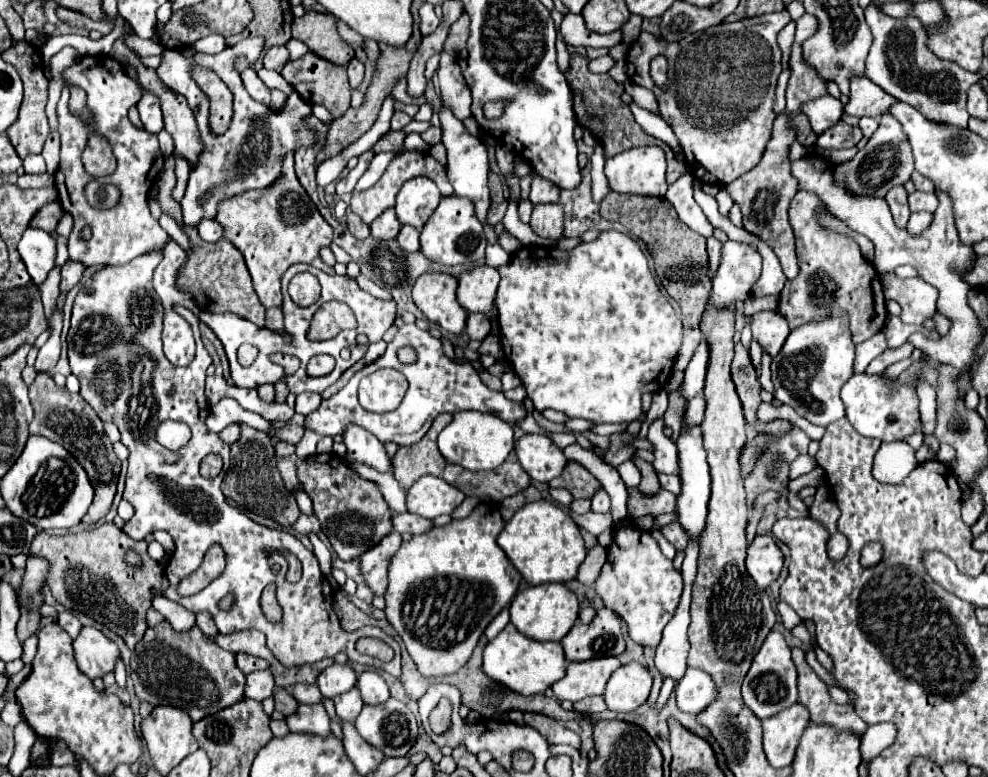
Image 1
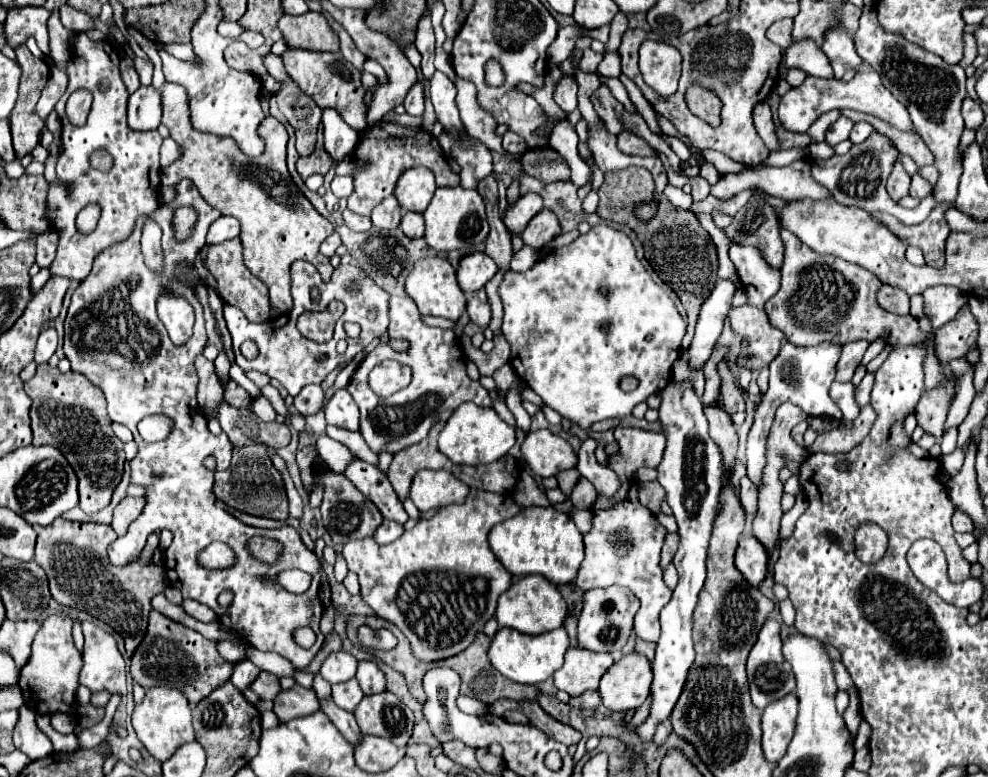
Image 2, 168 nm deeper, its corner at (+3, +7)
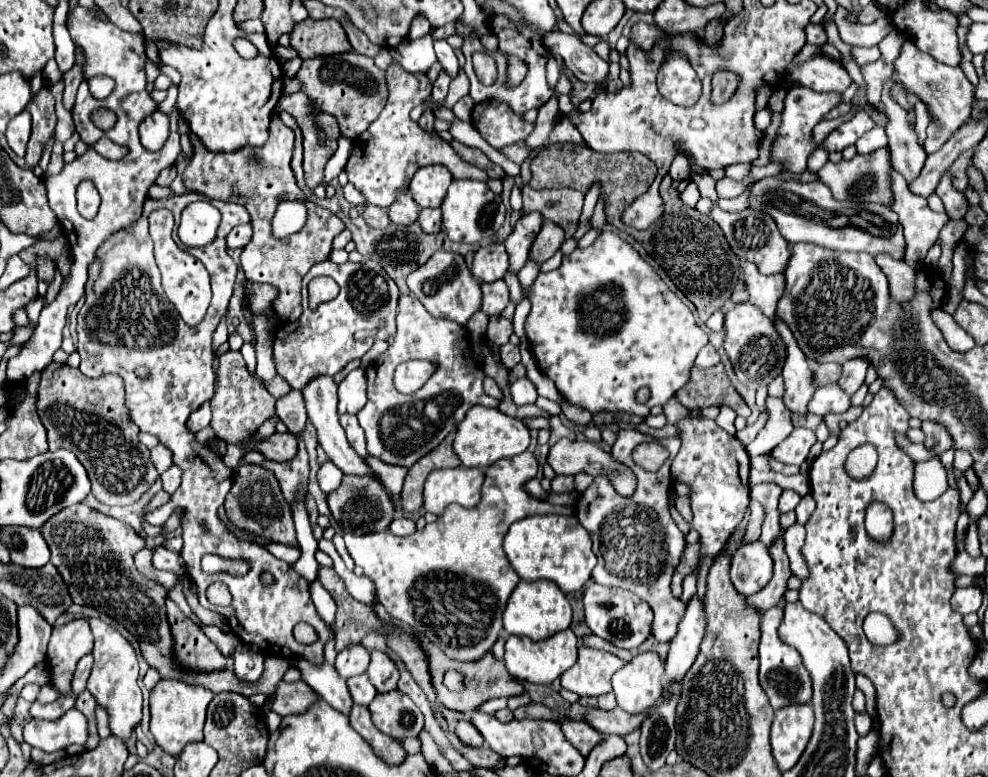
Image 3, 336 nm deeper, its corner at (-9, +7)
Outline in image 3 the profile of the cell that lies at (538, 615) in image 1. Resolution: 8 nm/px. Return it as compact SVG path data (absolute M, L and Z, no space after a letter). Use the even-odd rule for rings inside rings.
M521 581L511 593L503 613L503 625L509 635L525 635L533 641L547 639L567 629L569 623L571 623L571 605L565 599L563 591L551 581L535 581L535 583Z

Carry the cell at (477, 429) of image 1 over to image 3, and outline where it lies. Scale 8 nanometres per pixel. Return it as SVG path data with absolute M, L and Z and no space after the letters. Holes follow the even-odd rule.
M471 407L465 415L465 419L457 427L457 435L453 441L453 449L461 463L465 467L479 467L487 469L495 461L503 457L513 457L517 453L523 453L529 447L529 429L523 425L523 421L509 417L501 413L499 409L489 409L489 407Z

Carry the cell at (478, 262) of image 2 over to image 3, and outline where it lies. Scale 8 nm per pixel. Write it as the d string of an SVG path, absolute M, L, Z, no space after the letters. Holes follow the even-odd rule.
M487 245L481 247L473 257L473 275L481 281L497 281L507 273L509 257L505 251L505 245Z

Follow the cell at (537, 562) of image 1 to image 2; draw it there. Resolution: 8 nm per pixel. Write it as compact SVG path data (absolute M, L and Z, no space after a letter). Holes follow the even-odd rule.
M553 505L525 507L515 517L495 525L489 531L489 545L511 575L523 577L539 573L555 585L569 583L577 577L585 549L583 535L575 527L573 519L567 513L557 511Z

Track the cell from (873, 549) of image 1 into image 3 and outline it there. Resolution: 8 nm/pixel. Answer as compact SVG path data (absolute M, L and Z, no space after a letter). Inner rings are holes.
M873 501L867 507L865 527L867 527L867 533L873 539L887 541L891 537L891 531L893 531L893 515L891 515L891 509L885 503L881 503L881 501Z

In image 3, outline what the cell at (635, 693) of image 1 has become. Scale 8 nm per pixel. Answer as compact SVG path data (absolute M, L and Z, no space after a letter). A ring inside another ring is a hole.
M639 653L613 675L617 705L631 715L643 713L663 693L663 661L657 653Z

